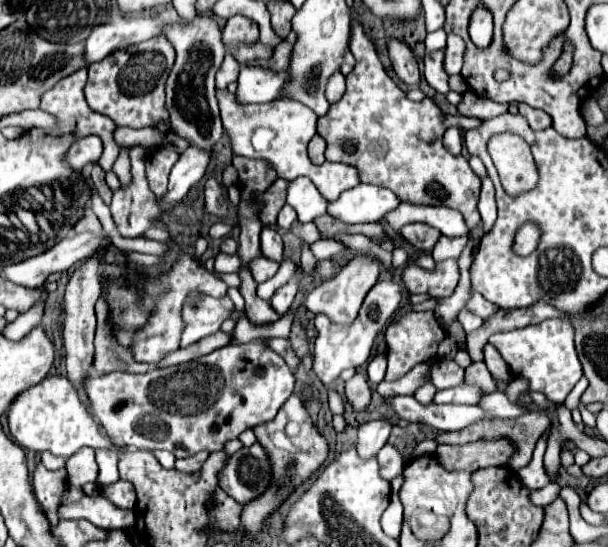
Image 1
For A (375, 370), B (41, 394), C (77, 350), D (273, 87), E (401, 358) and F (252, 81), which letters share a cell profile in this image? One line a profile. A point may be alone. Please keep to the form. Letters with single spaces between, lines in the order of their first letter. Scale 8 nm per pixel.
A
B
C
D F
E

